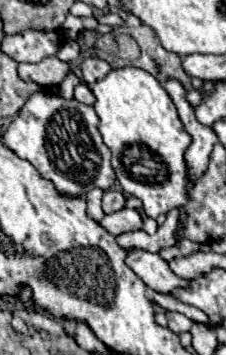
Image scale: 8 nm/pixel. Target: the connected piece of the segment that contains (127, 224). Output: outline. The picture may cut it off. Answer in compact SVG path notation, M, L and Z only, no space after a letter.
M120 209L112 215L104 215L100 225L104 229L108 229L108 233L112 233L112 235L120 235L120 233L126 233L132 229L140 229L142 217L138 215L136 209Z

